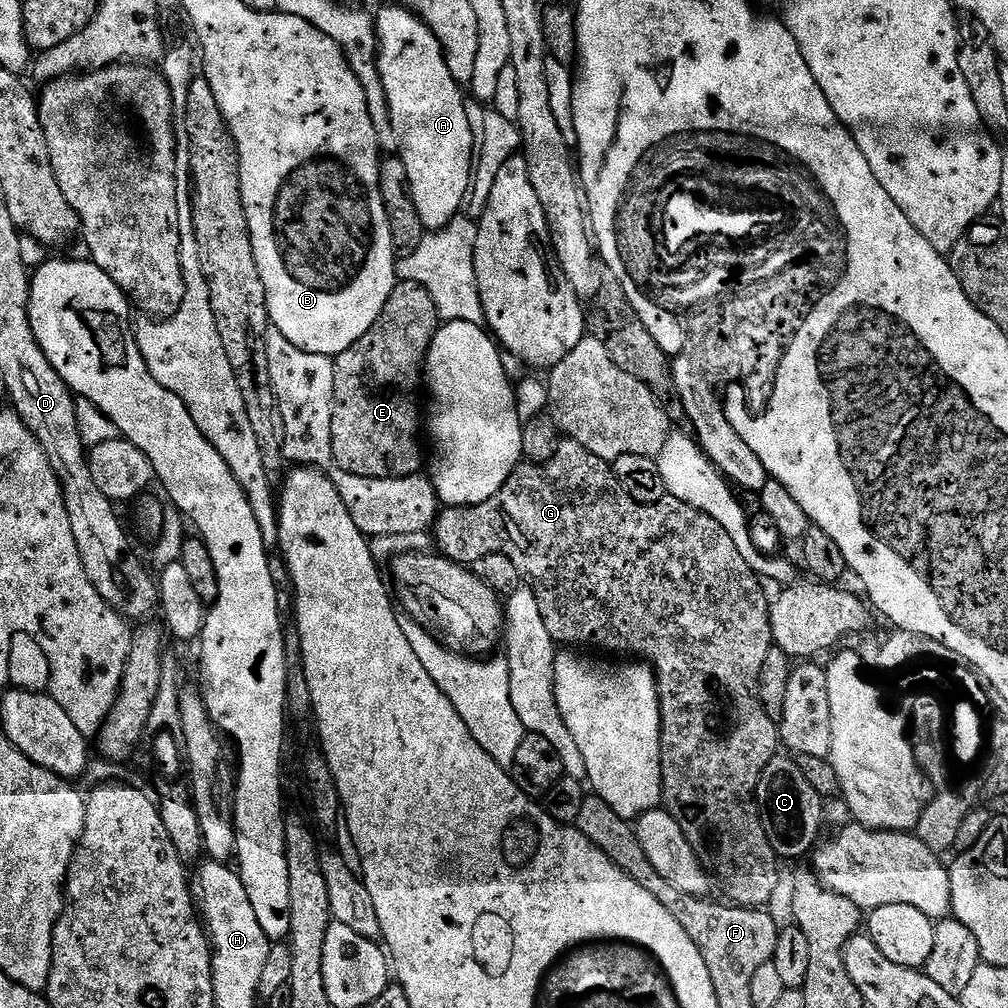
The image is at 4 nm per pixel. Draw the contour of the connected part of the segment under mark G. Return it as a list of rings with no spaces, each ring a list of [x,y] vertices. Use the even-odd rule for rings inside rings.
[[[564,438],[561,439],[560,445],[558,446],[558,454],[554,454],[554,458],[550,458],[550,462],[546,462],[545,464],[530,464],[524,462],[517,466],[510,474],[510,478],[502,486],[502,490],[498,490],[498,494],[494,494],[494,498],[490,498],[489,500],[484,499],[482,503],[476,504],[473,508],[445,507],[436,517],[436,523],[434,525],[434,544],[438,549],[439,555],[446,557],[447,560],[452,560],[455,564],[465,566],[475,566],[479,564],[482,558],[486,558],[490,554],[506,554],[506,558],[510,558],[510,562],[514,562],[514,566],[518,566],[521,577],[527,581],[533,594],[538,598],[538,610],[542,610],[542,618],[546,622],[546,630],[550,630],[550,638],[555,640],[557,645],[571,646],[576,650],[601,648],[604,652],[633,652],[633,654],[636,655],[633,657],[639,658],[641,661],[652,665],[656,674],[658,694],[660,695],[660,765],[662,766],[662,782],[664,783],[664,794],[662,797],[663,807],[676,819],[678,826],[682,826],[682,834],[686,834],[686,838],[690,842],[694,854],[700,860],[700,865],[703,866],[705,872],[714,877],[715,883],[716,880],[720,883],[720,888],[724,891],[723,899],[727,901],[727,903],[737,908],[763,909],[765,906],[768,906],[768,903],[775,898],[776,887],[780,884],[781,861],[776,855],[774,846],[770,846],[770,838],[766,838],[764,824],[760,821],[760,806],[756,803],[756,791],[758,790],[758,782],[762,778],[766,766],[770,766],[770,762],[776,759],[782,748],[780,729],[777,721],[772,720],[770,714],[766,714],[766,710],[758,698],[758,674],[762,674],[762,662],[766,662],[766,654],[770,654],[770,650],[774,647],[772,643],[770,614],[768,613],[770,598],[764,593],[761,577],[757,576],[755,570],[748,565],[746,558],[742,558],[738,546],[734,546],[734,538],[730,538],[730,534],[726,534],[726,530],[722,530],[722,526],[718,526],[718,522],[714,522],[714,518],[710,518],[710,514],[702,514],[694,506],[690,506],[681,500],[665,498],[656,504],[639,504],[638,502],[634,502],[634,498],[630,498],[630,494],[626,494],[626,490],[622,490],[618,478],[612,473],[612,466],[609,461],[598,458],[598,454],[586,450],[586,446],[582,446],[576,440]]]

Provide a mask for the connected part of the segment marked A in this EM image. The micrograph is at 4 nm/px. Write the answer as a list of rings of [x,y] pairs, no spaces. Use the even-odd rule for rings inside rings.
[[[399,3],[396,4],[382,9],[380,13],[377,11],[374,16],[376,21],[376,42],[378,45],[376,49],[376,65],[380,71],[380,81],[384,86],[384,93],[388,99],[388,113],[398,137],[398,155],[406,166],[408,186],[412,189],[414,206],[418,206],[418,214],[422,218],[425,229],[435,230],[444,228],[463,209],[466,190],[472,181],[472,169],[474,167],[474,120],[468,117],[468,108],[464,105],[463,94],[460,93],[463,92],[461,85],[457,84],[456,79],[450,74],[450,66],[446,66],[446,58],[438,38],[434,38],[434,34],[426,26],[426,22],[422,22],[408,8],[401,6]]]

